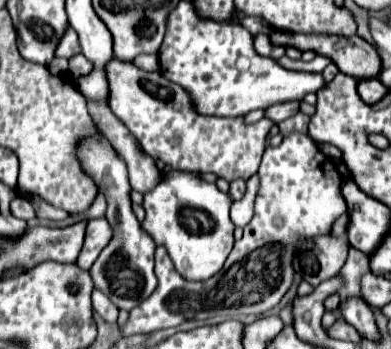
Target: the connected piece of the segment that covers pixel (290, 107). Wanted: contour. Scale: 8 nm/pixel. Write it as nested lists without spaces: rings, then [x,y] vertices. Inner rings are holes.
[[[287,101],[287,103],[277,103],[277,105],[269,107],[265,117],[273,119],[275,123],[281,123],[281,121],[285,121],[289,115],[295,115],[297,111],[299,111],[299,103],[297,103],[297,101]]]

